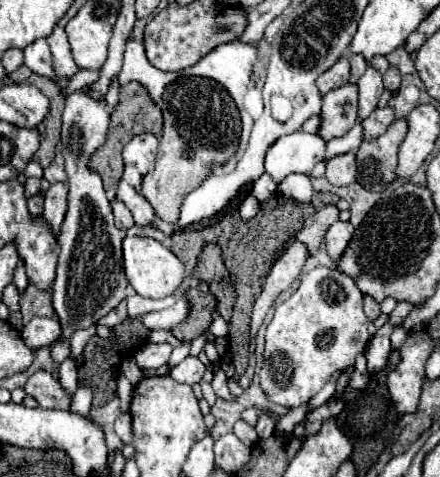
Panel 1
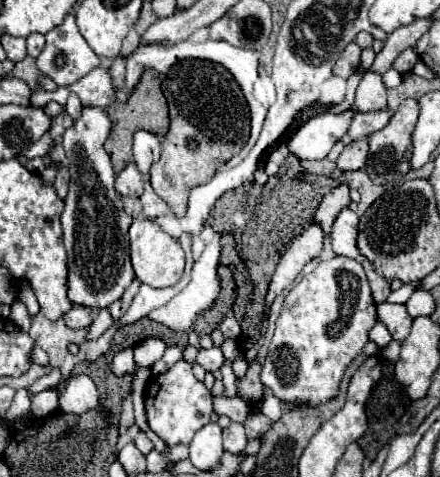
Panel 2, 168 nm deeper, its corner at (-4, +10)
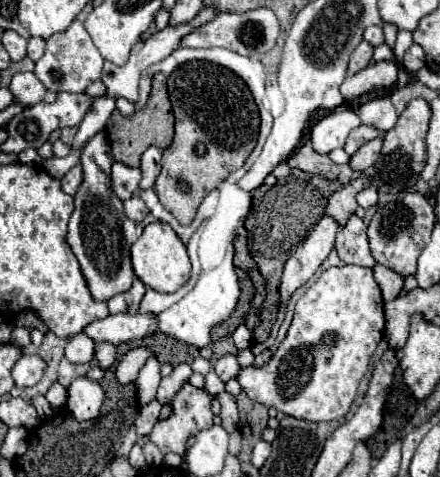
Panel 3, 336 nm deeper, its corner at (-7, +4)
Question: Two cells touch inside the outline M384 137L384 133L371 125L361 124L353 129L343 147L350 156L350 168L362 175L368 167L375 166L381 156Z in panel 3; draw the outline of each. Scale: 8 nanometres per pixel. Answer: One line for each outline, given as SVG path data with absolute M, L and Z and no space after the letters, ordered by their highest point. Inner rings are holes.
M361 124L349 133L346 144L344 144L343 147L344 151L352 157L362 145L368 143L368 141L372 141L375 137L379 137L381 134L382 133L378 131L378 129L371 127L371 125Z
M382 133L379 137L375 137L372 141L368 141L368 143L362 145L362 147L350 157L350 168L362 175L362 172L368 169L368 167L375 166L377 159L381 156L384 137L385 134Z

